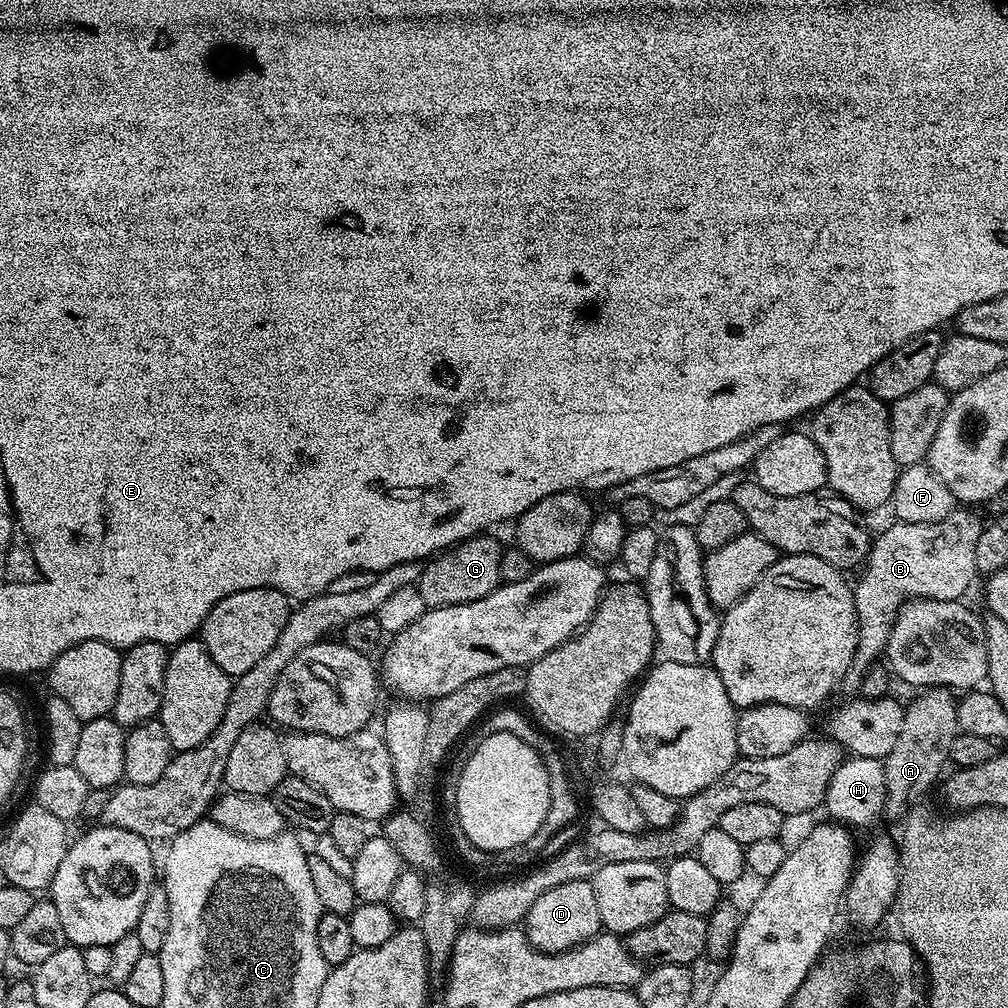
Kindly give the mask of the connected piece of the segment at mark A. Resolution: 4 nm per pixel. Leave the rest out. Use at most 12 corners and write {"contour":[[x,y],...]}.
{"contour":[[957,697],[907,702],[883,759],[884,816],[907,816],[945,775]]}

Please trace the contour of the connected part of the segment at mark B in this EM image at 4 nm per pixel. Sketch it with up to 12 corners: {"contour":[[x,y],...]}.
{"contour":[[892,522],[854,584],[859,685],[909,598],[960,600],[984,524]]}

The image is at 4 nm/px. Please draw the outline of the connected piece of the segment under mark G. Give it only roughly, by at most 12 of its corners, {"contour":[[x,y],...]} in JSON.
{"contour":[[471,536],[420,569],[425,609],[500,587],[502,544]]}

